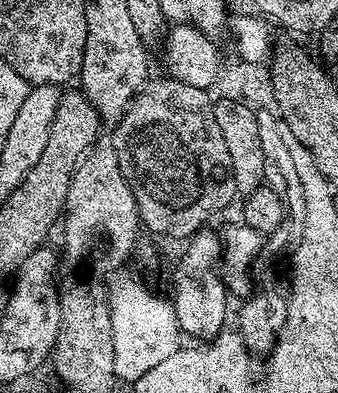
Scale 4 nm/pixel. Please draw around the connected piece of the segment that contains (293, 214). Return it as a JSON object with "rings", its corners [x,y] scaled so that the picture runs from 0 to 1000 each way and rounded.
{"rings":[[[775,280],[757,285],[763,354],[775,359],[781,468],[799,483],[811,483],[811,494],[822,494],[822,504],[846,532],[846,547],[822,575],[822,585],[796,590],[778,603],[769,634],[757,639],[754,669],[766,679],[751,692],[751,740],[731,758],[707,766],[710,786],[701,794],[695,786],[692,794],[692,814],[698,804],[695,842],[707,845],[716,870],[757,911],[790,908],[814,885],[817,868],[852,807],[852,768],[843,746],[837,740],[828,746],[828,733],[817,725],[817,702],[793,679],[840,639],[843,649],[885,613],[899,583],[899,547],[905,545],[905,504],[893,494],[893,453],[882,453],[882,430],[870,425],[858,382],[834,364],[831,308],[802,282],[796,285],[775,285]]]}

